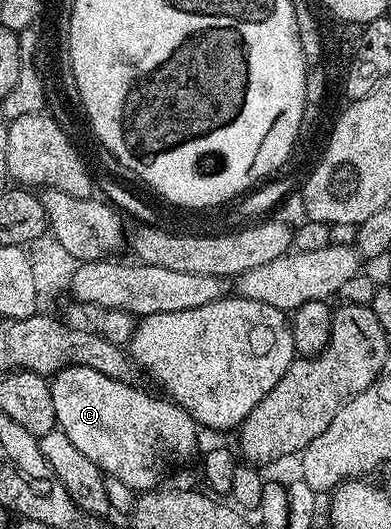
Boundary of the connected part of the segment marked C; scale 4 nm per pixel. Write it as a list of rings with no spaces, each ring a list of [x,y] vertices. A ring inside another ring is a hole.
[[[85,366],[64,367],[51,379],[50,385],[58,429],[70,436],[70,444],[74,444],[82,456],[94,460],[105,475],[118,476],[118,480],[122,480],[122,484],[129,486],[133,492],[157,489],[161,485],[160,473],[164,470],[164,461],[173,458],[176,462],[184,462],[196,450],[196,421],[167,397],[155,398],[139,390],[139,385],[110,380],[110,376],[102,376],[102,372],[94,372],[94,368]]]

